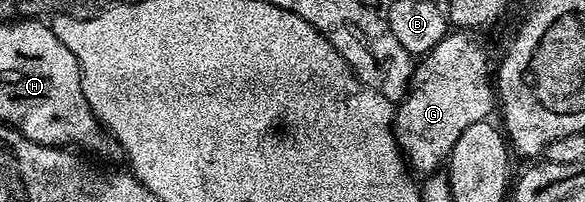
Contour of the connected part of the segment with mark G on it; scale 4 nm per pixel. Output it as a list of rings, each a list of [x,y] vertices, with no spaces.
[[[453,30],[444,36],[441,41],[428,53],[422,55],[420,59],[416,61],[413,69],[413,76],[409,80],[409,91],[406,92],[405,97],[399,101],[396,105],[393,113],[393,131],[397,137],[397,147],[401,150],[401,155],[408,167],[412,169],[414,173],[423,172],[422,174],[436,173],[438,169],[442,167],[448,161],[451,150],[455,146],[455,142],[459,142],[460,136],[463,135],[463,130],[467,130],[467,126],[475,126],[475,122],[480,120],[489,120],[491,114],[489,111],[494,111],[495,108],[495,80],[491,75],[491,68],[489,72],[489,56],[485,53],[484,48],[480,42],[477,41],[476,35],[470,34],[465,30]]]

